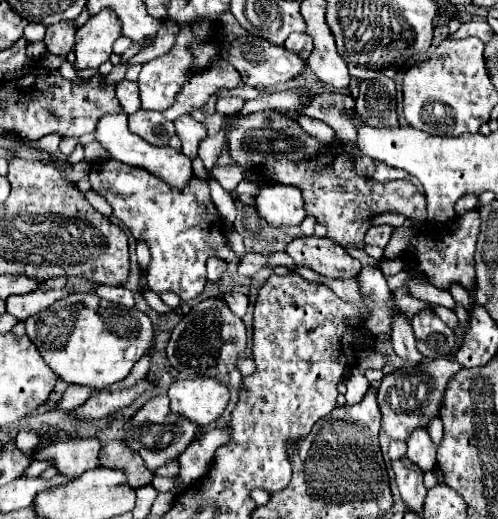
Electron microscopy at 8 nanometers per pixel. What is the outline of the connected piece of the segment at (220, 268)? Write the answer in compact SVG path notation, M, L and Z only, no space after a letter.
M218 258L208 260L208 282L218 282L226 270L226 264Z

